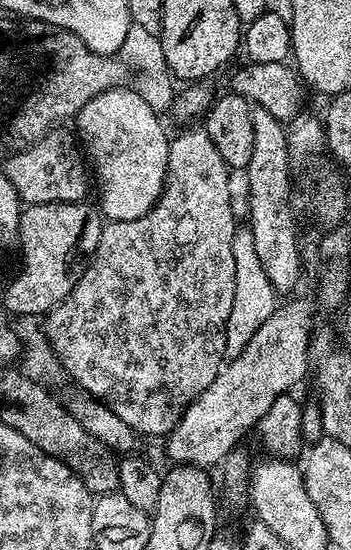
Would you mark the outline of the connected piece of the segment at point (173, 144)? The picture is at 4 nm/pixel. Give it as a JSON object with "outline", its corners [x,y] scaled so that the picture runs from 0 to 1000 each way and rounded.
{"outline":[[[533,231],[524,242],[510,242],[484,251],[481,256],[481,289],[476,291],[476,327],[464,333],[464,351],[453,358],[450,369],[425,382],[413,391],[402,391],[402,398],[368,398],[365,402],[305,402],[288,420],[288,435],[276,442],[271,460],[259,465],[259,473],[251,475],[245,489],[219,507],[219,515],[208,522],[208,529],[194,540],[174,549],[162,558],[151,558],[145,567],[131,571],[128,596],[140,624],[148,627],[151,638],[168,649],[168,656],[177,669],[185,673],[194,685],[228,685],[236,691],[236,702],[231,702],[234,713],[256,715],[274,729],[282,729],[293,736],[305,736],[322,747],[325,755],[365,771],[368,776],[382,780],[390,789],[413,791],[422,787],[430,795],[453,795],[453,798],[473,796],[484,787],[487,778],[504,771],[516,762],[516,755],[541,740],[550,733],[550,725],[561,718],[573,718],[573,711],[584,711],[584,704],[595,704],[595,696],[607,696],[607,689],[618,689],[624,673],[635,669],[641,662],[641,651],[647,640],[641,638],[641,602],[647,600],[647,582],[652,580],[652,565],[664,565],[664,522],[670,520],[670,502],[675,500],[675,485],[664,485],[664,435],[675,422],[675,411],[670,411],[670,387],[658,382],[658,320],[664,320],[661,309],[641,296],[641,289],[630,289],[630,275],[618,275],[618,267],[607,267],[607,253],[595,253],[587,233],[578,231]]]}

